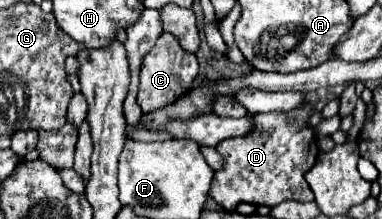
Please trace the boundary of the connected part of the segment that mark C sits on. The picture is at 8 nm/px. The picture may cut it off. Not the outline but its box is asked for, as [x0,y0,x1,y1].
[138,33,198,113]

